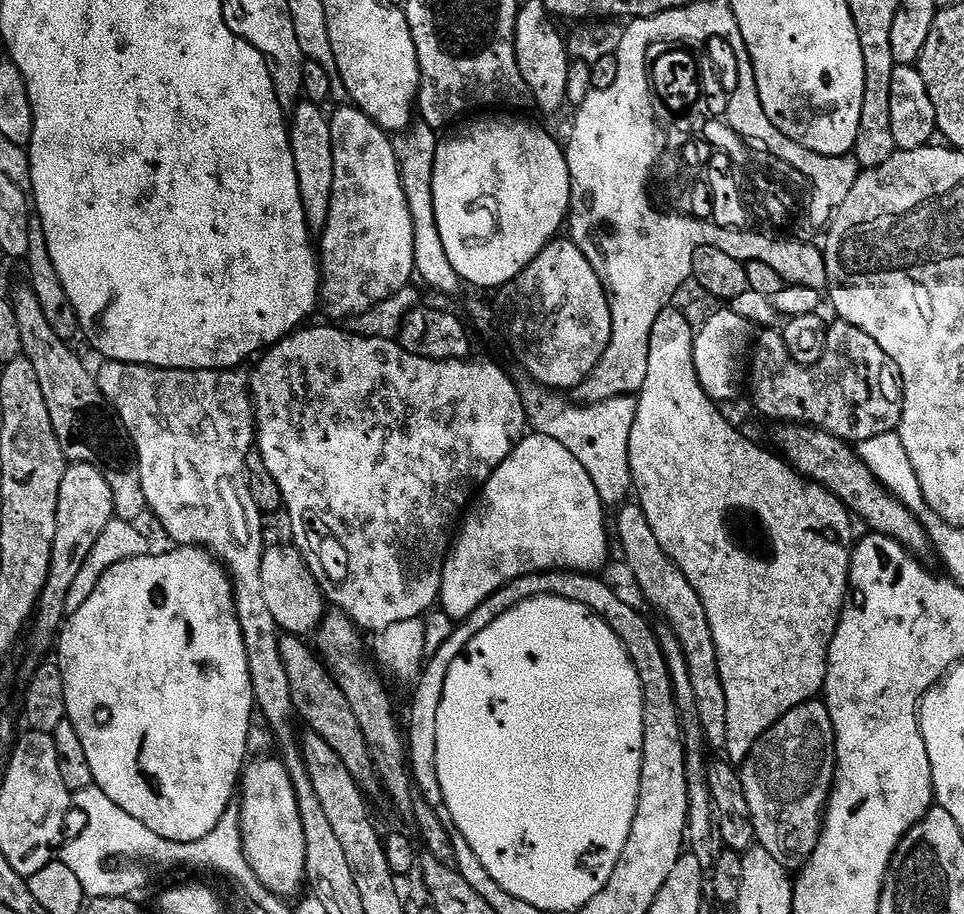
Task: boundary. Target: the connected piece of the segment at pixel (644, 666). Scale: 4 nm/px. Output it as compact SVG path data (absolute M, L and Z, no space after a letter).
M544 570L537 580L516 580L509 579L503 588L496 592L491 592L486 599L480 603L466 617L459 621L452 632L452 637L448 641L441 643L436 649L437 669L447 669L448 665L454 662L454 658L464 651L464 647L483 630L490 622L494 622L506 610L519 604L522 597L531 598L538 596L561 596L567 600L573 600L579 604L585 604L590 611L596 613L601 620L605 620L613 630L616 637L624 643L624 649L628 651L628 656L632 664L638 670L640 681L644 683L645 705L669 703L669 689L672 687L672 672L668 668L668 660L664 657L664 652L660 649L660 644L656 641L656 636L652 633L652 628L648 625L648 620L640 612L635 612L626 601L620 600L620 596L608 584L603 584L596 576L587 576L584 570Z

